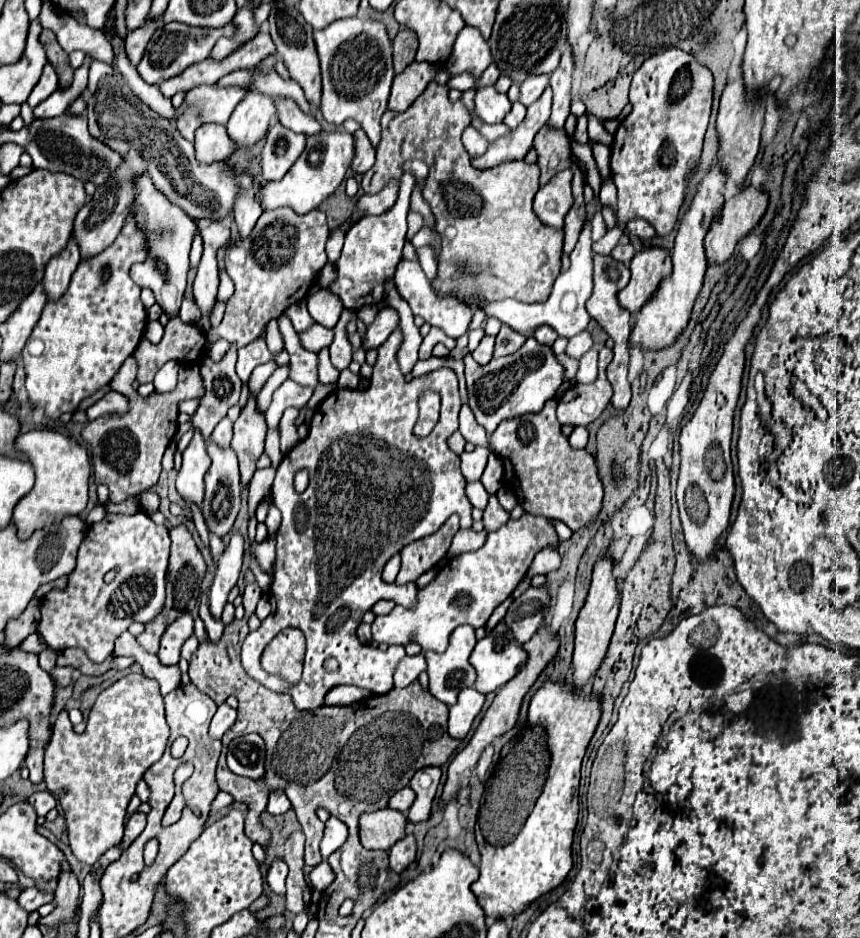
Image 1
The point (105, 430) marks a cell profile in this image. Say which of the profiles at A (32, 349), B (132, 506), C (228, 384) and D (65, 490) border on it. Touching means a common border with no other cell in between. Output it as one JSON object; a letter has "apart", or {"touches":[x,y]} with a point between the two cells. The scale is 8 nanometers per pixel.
{"A":{"touches":[120,367]},"B":{"touches":[122,501]},"C":{"touches":[202,379]},"D":{"touches":[89,456]}}

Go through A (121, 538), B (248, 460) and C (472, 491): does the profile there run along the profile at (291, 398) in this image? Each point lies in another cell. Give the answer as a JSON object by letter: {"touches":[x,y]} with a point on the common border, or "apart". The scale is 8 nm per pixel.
{"A":"apart","B":{"touches":[265,420]},"C":"apart"}

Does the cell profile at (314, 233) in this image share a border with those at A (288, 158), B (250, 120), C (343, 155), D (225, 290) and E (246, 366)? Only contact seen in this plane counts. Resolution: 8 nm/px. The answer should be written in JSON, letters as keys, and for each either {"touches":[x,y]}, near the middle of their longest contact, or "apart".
{"A":"apart","B":"apart","C":{"touches":[292,209]},"D":{"touches":[232,281]},"E":{"touches":[248,343]}}

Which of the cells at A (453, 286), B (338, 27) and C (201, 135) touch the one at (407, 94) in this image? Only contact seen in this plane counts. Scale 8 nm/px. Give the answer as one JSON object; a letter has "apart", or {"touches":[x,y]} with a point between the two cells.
{"A":{"touches":[412,102]},"B":{"touches":[389,91]},"C":"apart"}

